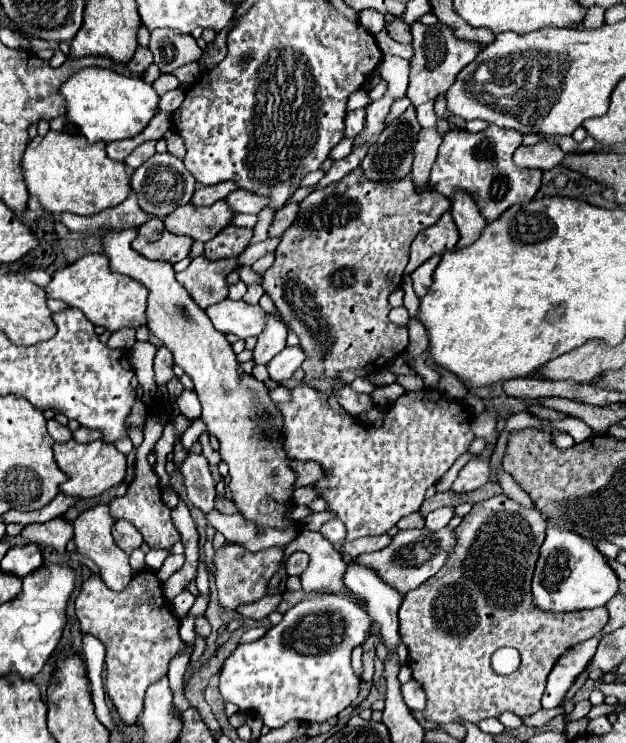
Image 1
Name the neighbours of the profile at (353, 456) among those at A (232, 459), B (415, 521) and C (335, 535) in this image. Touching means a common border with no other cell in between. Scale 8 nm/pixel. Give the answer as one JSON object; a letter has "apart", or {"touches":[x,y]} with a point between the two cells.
{"A":{"touches":[282,431]},"B":{"touches":[406,515]},"C":{"touches":[344,526]}}

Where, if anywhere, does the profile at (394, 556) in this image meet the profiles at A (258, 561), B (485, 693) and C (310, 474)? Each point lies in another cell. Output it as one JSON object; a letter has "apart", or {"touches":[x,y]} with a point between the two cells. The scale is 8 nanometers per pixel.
{"A":"apart","B":{"touches":[441,568]},"C":"apart"}

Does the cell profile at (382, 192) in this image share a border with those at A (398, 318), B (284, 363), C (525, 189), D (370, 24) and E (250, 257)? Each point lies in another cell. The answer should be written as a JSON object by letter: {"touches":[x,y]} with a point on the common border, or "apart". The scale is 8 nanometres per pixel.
{"A":{"touches":[395,323]},"B":{"touches":[304,354]},"C":{"touches":[438,193]},"D":"apart","E":{"touches":[278,243]}}

